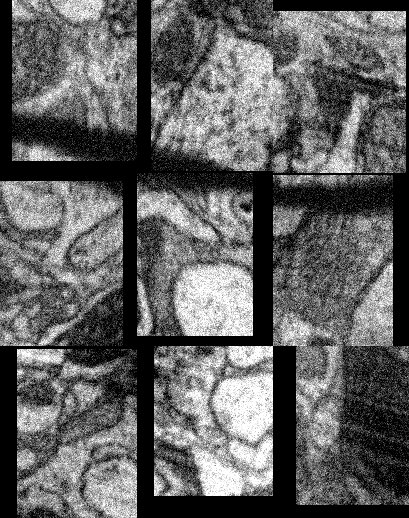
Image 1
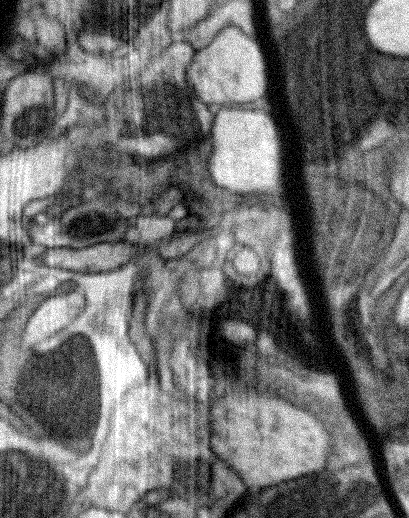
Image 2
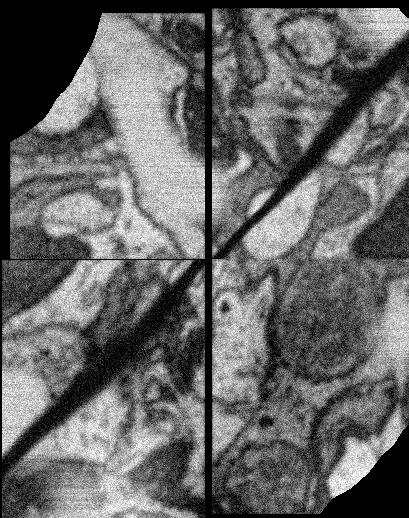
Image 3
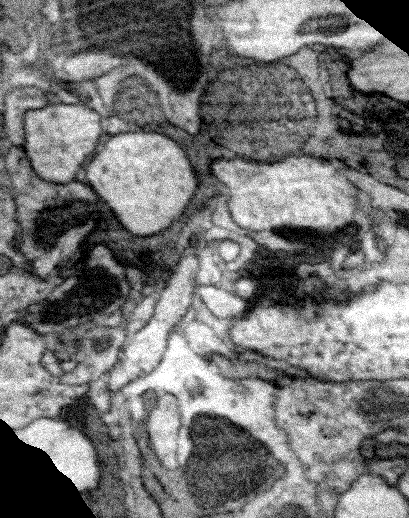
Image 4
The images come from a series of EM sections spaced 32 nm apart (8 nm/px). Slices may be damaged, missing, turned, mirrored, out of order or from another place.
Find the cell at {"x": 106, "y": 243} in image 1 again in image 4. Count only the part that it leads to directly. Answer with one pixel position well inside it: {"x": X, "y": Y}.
{"x": 143, "y": 352}

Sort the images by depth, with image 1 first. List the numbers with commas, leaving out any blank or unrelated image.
1, 3, 4, 2

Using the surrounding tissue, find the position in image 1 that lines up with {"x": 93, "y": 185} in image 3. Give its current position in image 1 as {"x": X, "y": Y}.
{"x": 26, "y": 238}

